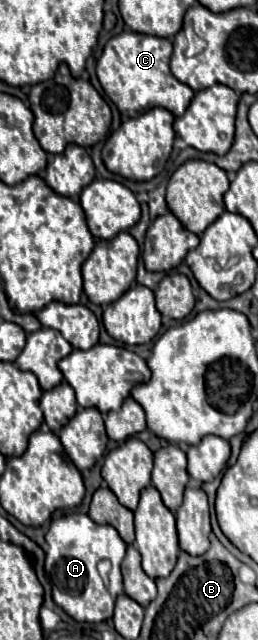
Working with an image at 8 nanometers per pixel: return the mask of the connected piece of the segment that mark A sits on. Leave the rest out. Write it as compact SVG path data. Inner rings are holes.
M73 513L53 519L45 535L45 541L49 545L45 557L45 571L51 581L55 605L59 605L69 617L73 617L79 623L107 621L113 615L117 595L124 592L121 563L127 545L119 537L119 533L111 525L93 523L89 515ZM102 560L109 560L111 564L108 586L98 571L98 564Z

